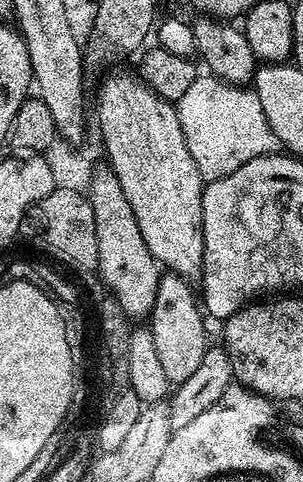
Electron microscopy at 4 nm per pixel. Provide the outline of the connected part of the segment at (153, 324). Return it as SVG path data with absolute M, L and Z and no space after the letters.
M170 271L159 278L157 299L151 309L149 328L153 335L153 343L157 346L157 355L165 375L172 386L180 385L197 367L201 367L201 359L205 359L205 351L209 347L207 341L207 325L200 298L191 290L192 282L186 277Z

